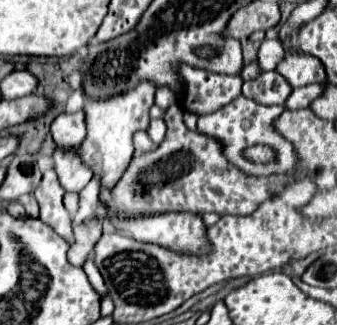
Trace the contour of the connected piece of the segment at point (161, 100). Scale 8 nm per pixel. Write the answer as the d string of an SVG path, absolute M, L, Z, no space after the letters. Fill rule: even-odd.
M158 87L156 89L156 95L154 95L154 103L166 111L170 105L172 105L172 91L168 91L168 87Z

